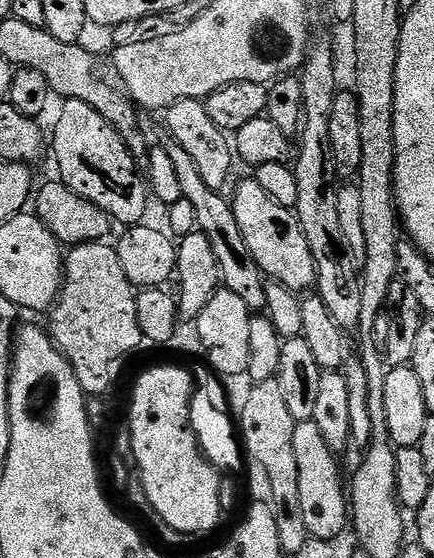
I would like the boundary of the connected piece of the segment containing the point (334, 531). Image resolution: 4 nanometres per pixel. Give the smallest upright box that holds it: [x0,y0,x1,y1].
[293,421,349,542]

